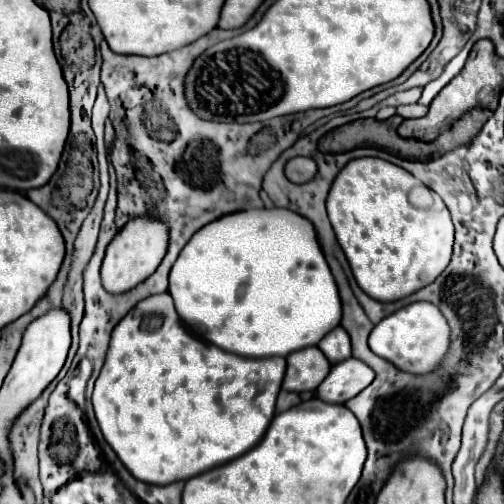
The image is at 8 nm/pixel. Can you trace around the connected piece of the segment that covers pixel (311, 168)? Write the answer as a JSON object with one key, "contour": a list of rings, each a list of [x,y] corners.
{"contour":[[[294,157],[286,163],[286,177],[292,183],[306,183],[318,171],[318,165],[312,157]]]}

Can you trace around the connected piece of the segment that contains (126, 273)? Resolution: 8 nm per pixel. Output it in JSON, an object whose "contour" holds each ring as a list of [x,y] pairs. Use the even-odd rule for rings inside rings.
{"contour":[[[132,219],[132,223],[126,223],[124,231],[116,233],[116,239],[106,249],[106,257],[100,269],[102,287],[112,293],[126,293],[146,281],[160,265],[160,261],[166,255],[168,247],[168,227],[154,219]]]}

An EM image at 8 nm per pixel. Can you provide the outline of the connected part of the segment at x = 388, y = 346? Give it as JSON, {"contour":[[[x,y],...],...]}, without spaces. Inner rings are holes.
{"contour":[[[428,301],[410,303],[400,311],[384,317],[372,329],[368,345],[376,355],[388,359],[402,371],[412,371],[412,373],[434,371],[440,359],[444,357],[444,351],[448,349],[448,323],[444,315],[440,315],[436,305]]]}

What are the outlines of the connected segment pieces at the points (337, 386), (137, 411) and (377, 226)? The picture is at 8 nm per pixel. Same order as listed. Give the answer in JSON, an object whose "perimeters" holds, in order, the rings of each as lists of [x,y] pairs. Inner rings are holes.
{"perimeters":[[[[346,359],[332,367],[324,383],[316,389],[326,403],[346,403],[374,381],[374,371],[360,359]]],[[[160,293],[160,295],[150,295],[146,299],[142,299],[116,327],[116,331],[112,331],[112,339],[110,339],[110,347],[106,353],[106,363],[96,379],[94,385],[94,393],[92,393],[92,405],[94,405],[94,413],[98,419],[98,425],[102,429],[104,439],[108,441],[108,445],[116,451],[118,459],[126,465],[126,469],[140,481],[152,483],[152,485],[164,485],[164,483],[174,483],[180,479],[190,479],[192,475],[204,473],[212,467],[224,465],[240,455],[244,455],[246,451],[250,451],[262,437],[264,431],[268,429],[268,423],[274,417],[274,405],[276,405],[276,397],[284,379],[284,367],[286,367],[286,359],[284,357],[268,357],[268,359],[244,359],[240,355],[228,353],[212,343],[206,343],[194,335],[188,333],[188,329],[184,327],[182,319],[178,317],[176,309],[174,309],[174,301],[170,297],[170,293]]],[[[360,157],[350,161],[334,179],[330,189],[330,223],[334,227],[336,239],[350,263],[350,269],[360,285],[360,289],[376,301],[398,301],[412,295],[420,287],[426,287],[436,279],[450,263],[454,227],[446,207],[442,209],[418,209],[410,203],[408,195],[414,187],[422,185],[408,171],[376,157]]]]}

